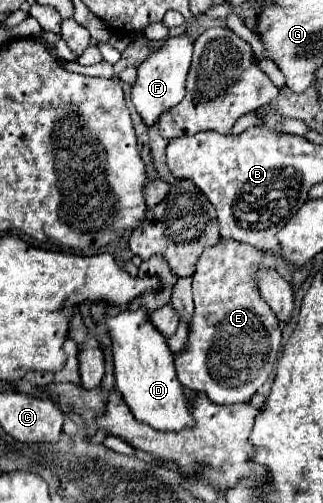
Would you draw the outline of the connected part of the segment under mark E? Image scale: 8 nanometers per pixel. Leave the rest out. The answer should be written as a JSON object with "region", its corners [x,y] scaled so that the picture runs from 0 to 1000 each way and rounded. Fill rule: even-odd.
{"region":[[[684,475],[672,487],[635,491],[598,543],[604,622],[573,674],[573,690],[542,702],[542,738],[567,769],[641,781],[641,789],[672,805],[728,805],[771,797],[789,777],[833,753],[858,714],[858,698],[870,686],[870,650],[851,622],[808,590],[802,567],[789,563],[796,539],[808,535],[851,535],[851,511],[777,487],[721,475]]]}

